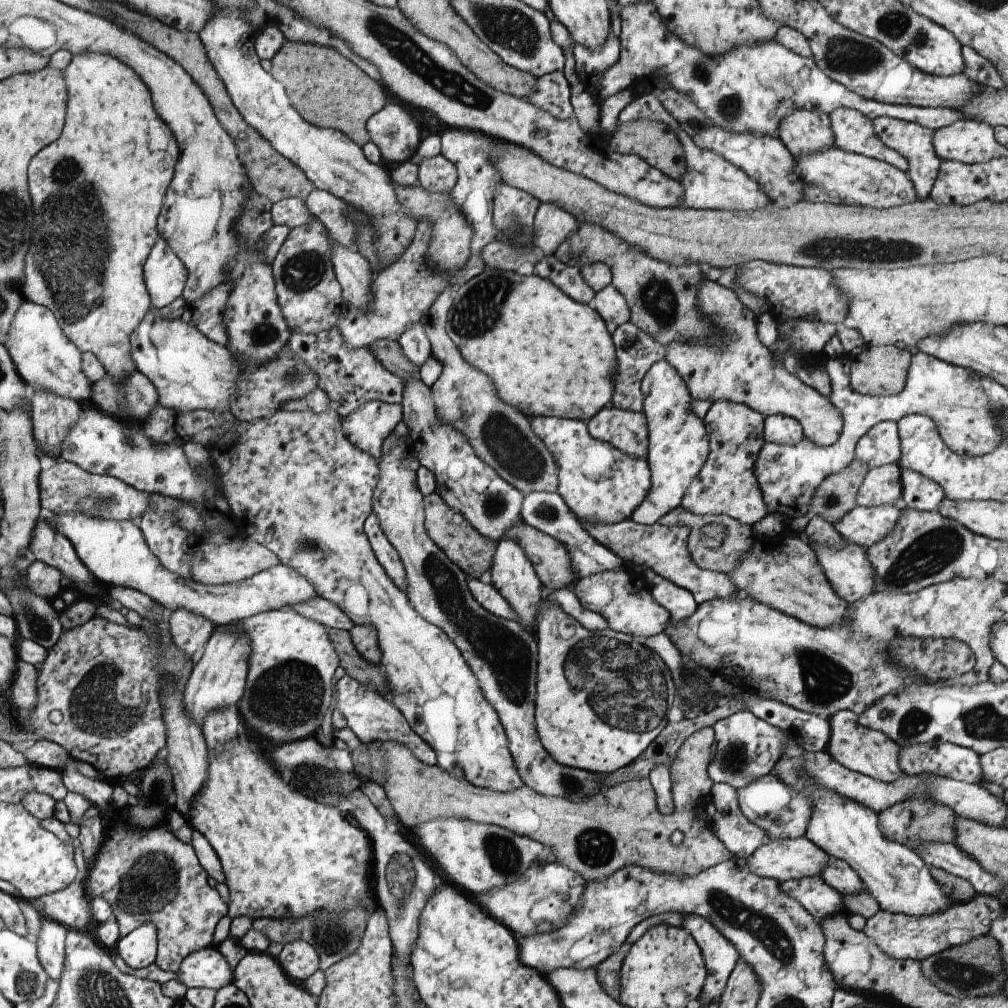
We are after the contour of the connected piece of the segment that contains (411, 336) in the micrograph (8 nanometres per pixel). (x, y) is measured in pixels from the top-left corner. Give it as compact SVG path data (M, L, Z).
M420 321L409 324L397 342L405 356L409 358L411 364L421 369L433 356L432 342L429 340L429 336Z

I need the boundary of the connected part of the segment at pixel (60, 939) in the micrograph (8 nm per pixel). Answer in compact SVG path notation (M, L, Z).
M42 917L40 936L36 941L38 957L45 966L49 979L60 982L64 972L65 946L68 929L54 920Z

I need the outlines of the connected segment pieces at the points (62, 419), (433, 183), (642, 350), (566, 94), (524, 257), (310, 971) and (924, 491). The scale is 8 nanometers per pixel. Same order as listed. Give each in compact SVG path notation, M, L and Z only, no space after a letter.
M30 392L30 412L33 418L33 436L40 449L41 471L57 464L62 444L70 428L78 422L83 405L76 400L64 398L56 392Z
M441 155L424 158L418 166L418 180L424 190L446 194L457 185L457 168Z
M631 322L616 328L613 334L613 342L618 356L618 370L616 370L616 378L614 378L612 407L631 412L643 412L645 396L642 393L641 384L653 364L666 359L666 347L658 344L652 336L644 333L637 325L631 324Z
M552 72L536 80L536 88L522 100L546 110L558 120L568 120L574 115L571 104L571 87L564 72Z
M502 183L494 194L494 228L498 228L498 238L482 248L482 260L490 268L516 271L525 262L536 264L541 255L534 246L534 220L542 203L524 190Z
M304 940L290 941L284 945L278 960L282 968L285 968L286 974L299 983L304 983L304 980L313 976L321 967L317 950Z
M901 468L901 497L906 502L907 508L918 511L936 511L945 494L942 486L934 480L926 479L926 476Z

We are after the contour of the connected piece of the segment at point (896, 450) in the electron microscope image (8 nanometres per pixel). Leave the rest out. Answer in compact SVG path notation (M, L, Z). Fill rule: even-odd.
M893 421L874 424L858 442L856 442L856 460L864 462L870 469L886 464L897 464L900 460L900 436L898 426Z

